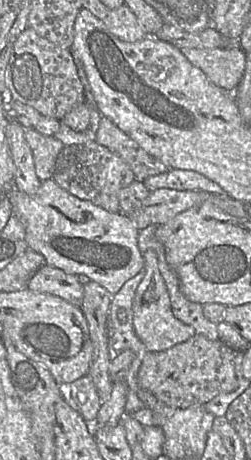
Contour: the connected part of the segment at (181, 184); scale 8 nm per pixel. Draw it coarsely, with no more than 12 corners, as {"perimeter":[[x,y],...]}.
{"perimeter":[[192,170],[149,176],[150,191],[166,188],[226,194],[218,184]]}

